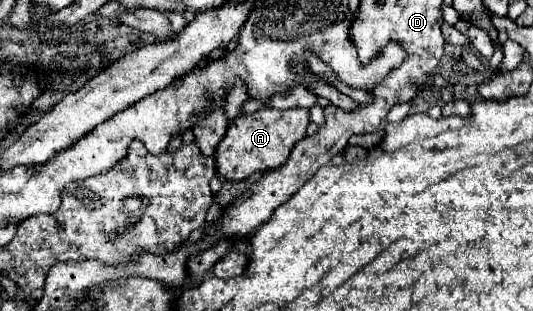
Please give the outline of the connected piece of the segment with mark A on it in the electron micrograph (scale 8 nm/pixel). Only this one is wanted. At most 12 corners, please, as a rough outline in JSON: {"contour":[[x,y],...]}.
{"contour":[[309,109],[235,117],[217,145],[225,179],[279,169]]}

